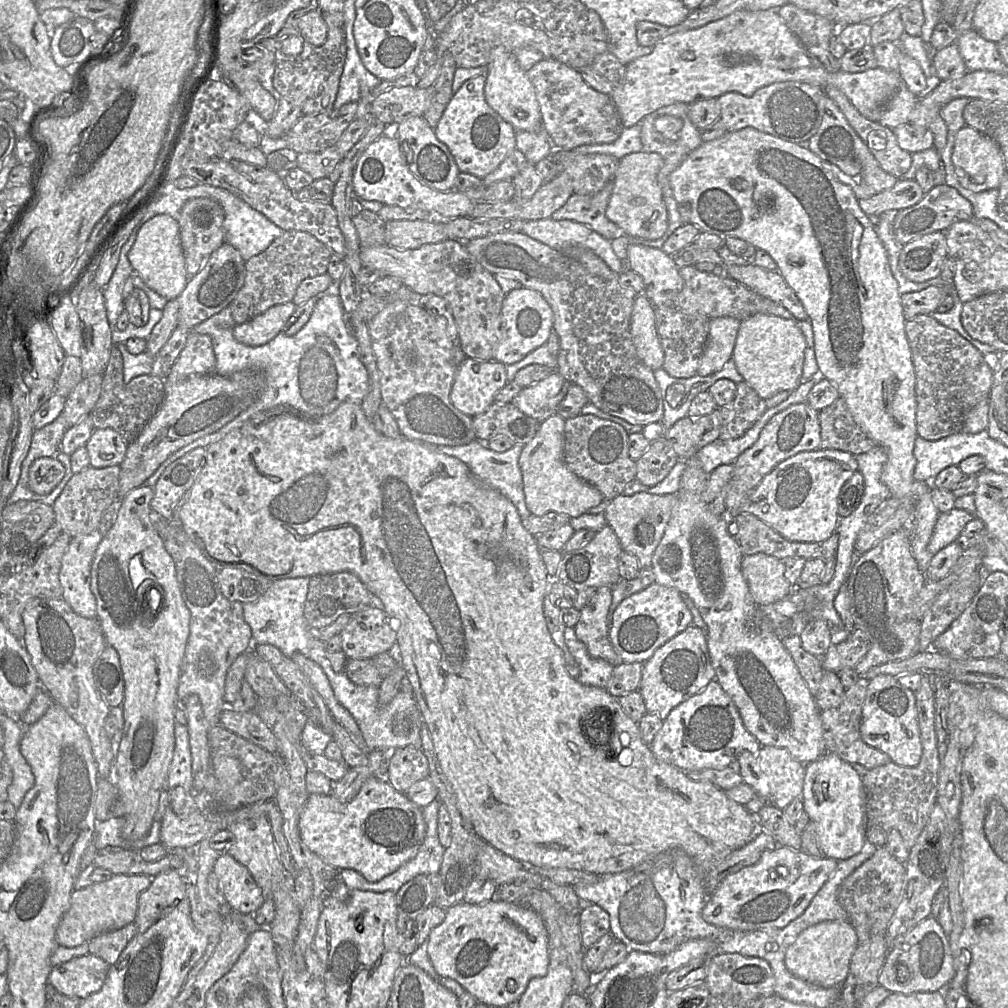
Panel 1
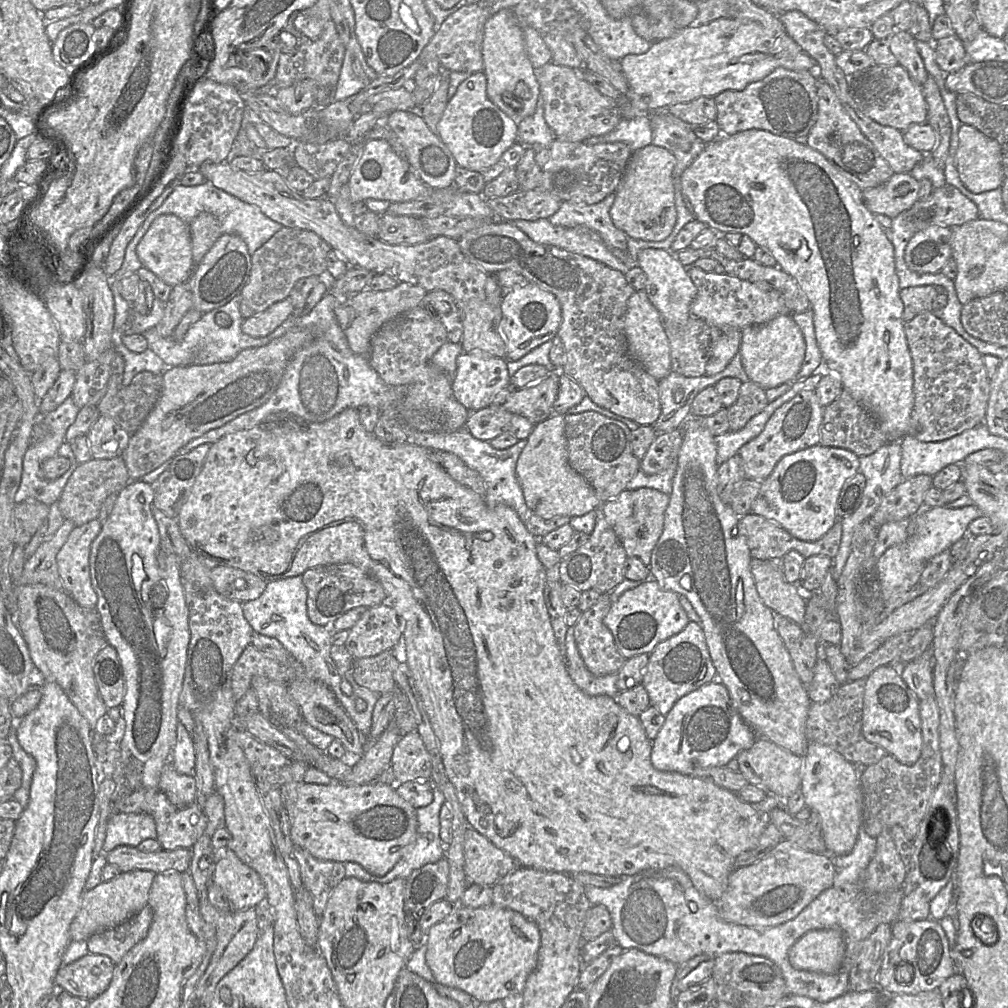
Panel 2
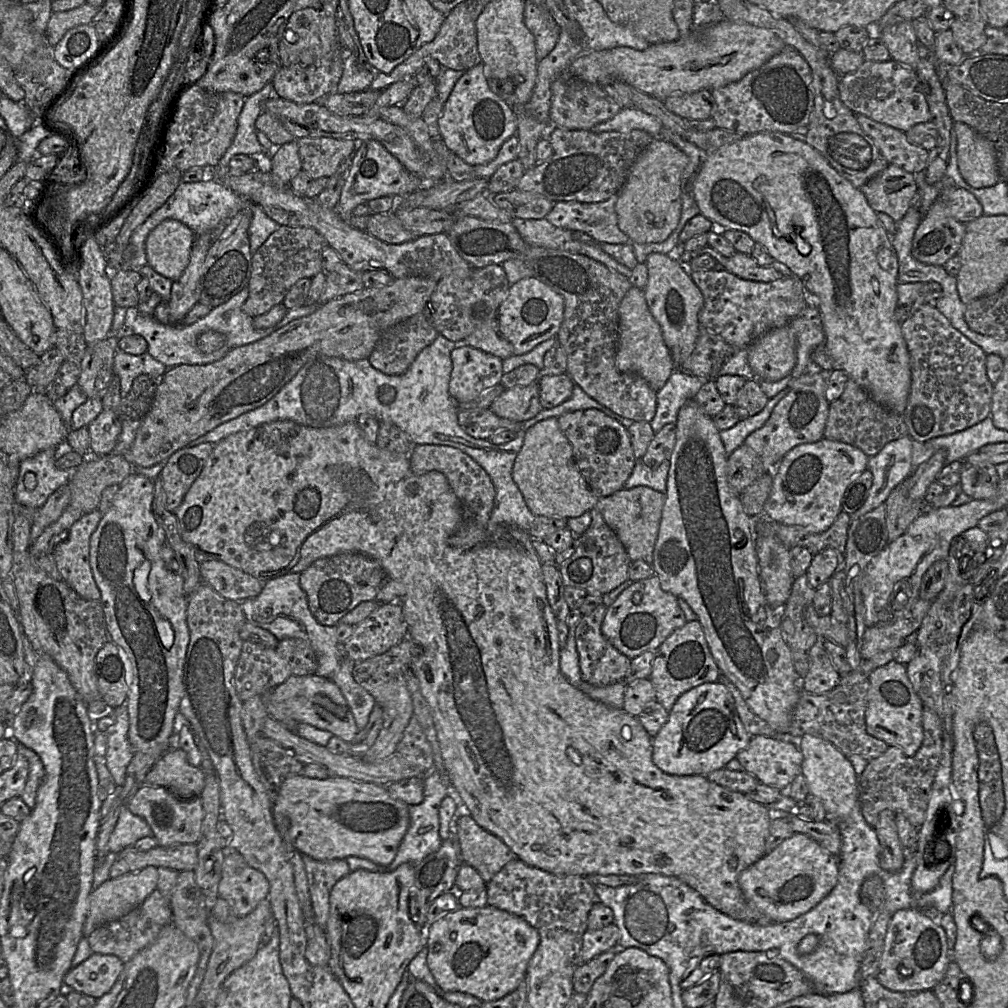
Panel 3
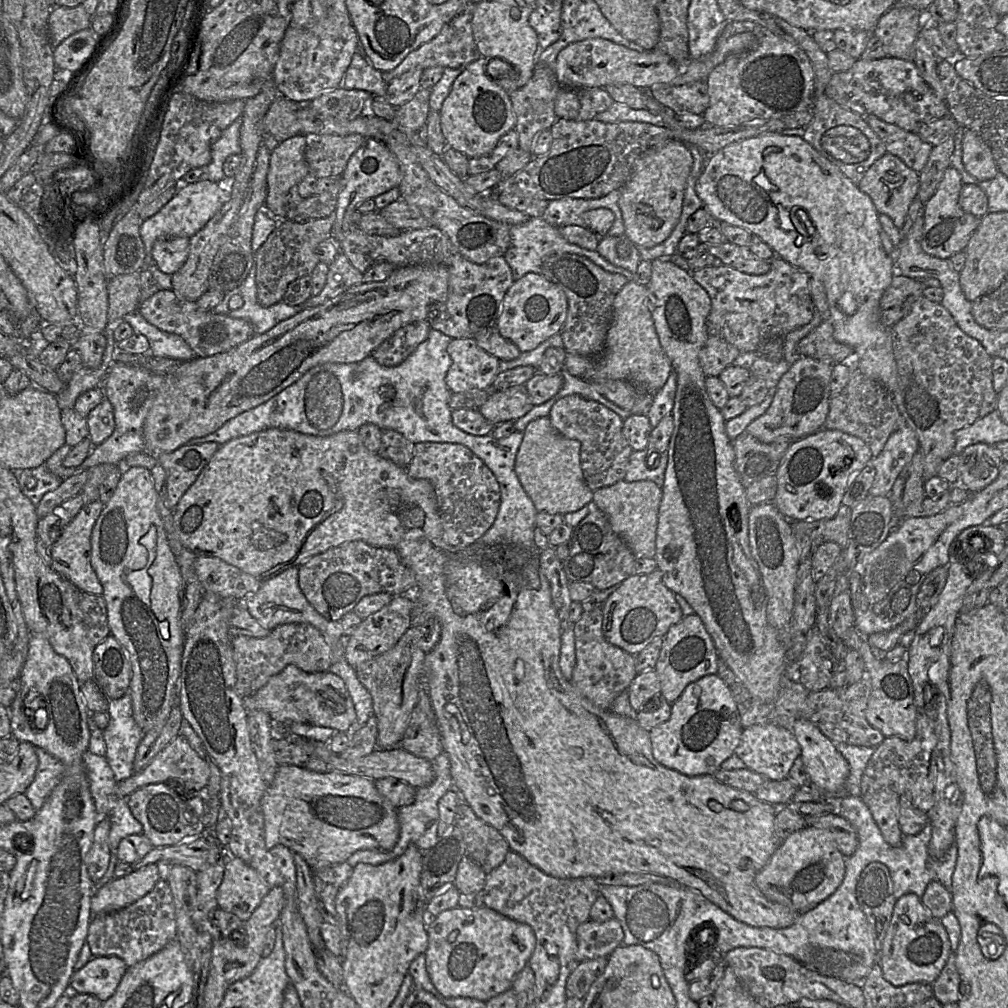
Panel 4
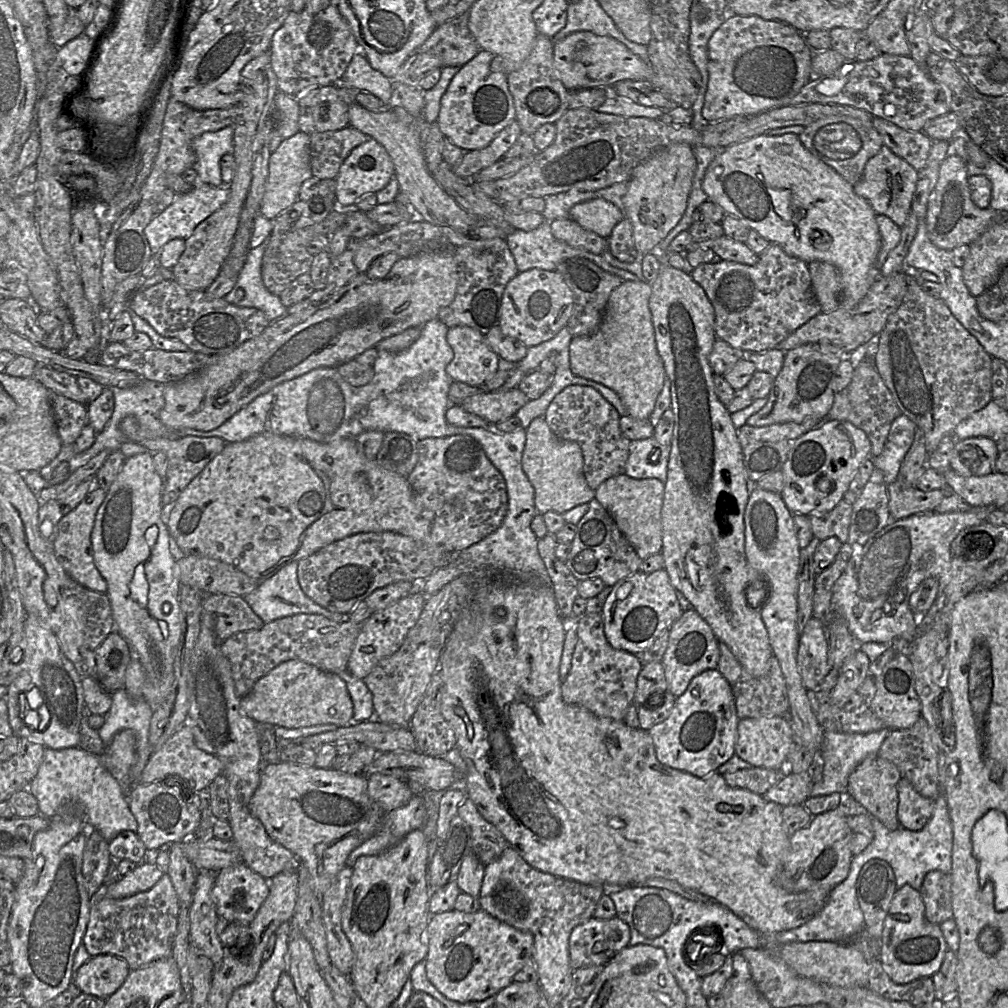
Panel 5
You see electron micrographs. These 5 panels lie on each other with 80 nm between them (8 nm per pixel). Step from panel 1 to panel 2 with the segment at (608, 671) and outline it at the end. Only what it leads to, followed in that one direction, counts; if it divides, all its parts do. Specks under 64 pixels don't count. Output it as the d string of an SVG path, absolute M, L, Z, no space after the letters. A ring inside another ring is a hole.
M568 627L566 633L566 666L571 679L584 693L591 696L617 696L618 675L596 676L587 669L577 648L573 627Z

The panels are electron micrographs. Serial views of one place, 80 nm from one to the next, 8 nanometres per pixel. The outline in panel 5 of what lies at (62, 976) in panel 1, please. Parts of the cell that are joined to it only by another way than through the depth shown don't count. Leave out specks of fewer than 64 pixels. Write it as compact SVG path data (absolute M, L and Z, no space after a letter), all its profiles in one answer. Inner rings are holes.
M116 954L91 956L73 975L73 981L83 993L107 999L115 993L130 972L127 961Z

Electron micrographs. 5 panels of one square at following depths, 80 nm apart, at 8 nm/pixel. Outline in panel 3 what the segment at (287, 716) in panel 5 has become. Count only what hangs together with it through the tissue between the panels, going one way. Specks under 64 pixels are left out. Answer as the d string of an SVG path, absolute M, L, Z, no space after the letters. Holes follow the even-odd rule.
M316 674L290 676L271 690L271 701L284 706L288 715L297 723L306 723L326 730L347 743L355 738L358 729L353 714L339 687L331 680Z

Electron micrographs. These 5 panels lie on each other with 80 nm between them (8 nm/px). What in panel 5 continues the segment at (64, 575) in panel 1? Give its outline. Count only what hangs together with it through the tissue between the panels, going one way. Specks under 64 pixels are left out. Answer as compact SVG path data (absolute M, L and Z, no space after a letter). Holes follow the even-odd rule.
M94 484L80 504L60 520L57 535L52 542L54 554L67 574L85 588L100 593L106 593L107 583L94 563L91 532L97 511L105 496L106 492L97 484Z

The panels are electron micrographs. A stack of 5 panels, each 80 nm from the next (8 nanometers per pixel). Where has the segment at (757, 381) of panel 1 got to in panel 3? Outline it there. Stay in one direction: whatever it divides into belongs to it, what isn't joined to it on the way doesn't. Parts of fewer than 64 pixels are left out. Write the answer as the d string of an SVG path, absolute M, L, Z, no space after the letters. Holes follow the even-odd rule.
M788 324L766 332L750 344L748 363L757 379L777 382L791 374L796 350L796 335Z

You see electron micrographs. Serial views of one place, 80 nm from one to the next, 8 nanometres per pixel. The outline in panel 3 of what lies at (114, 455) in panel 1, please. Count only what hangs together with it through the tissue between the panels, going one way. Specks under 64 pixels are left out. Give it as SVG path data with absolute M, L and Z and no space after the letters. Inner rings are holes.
M103 409L87 426L90 434L88 456L106 456L112 454L121 433L121 421L111 409Z

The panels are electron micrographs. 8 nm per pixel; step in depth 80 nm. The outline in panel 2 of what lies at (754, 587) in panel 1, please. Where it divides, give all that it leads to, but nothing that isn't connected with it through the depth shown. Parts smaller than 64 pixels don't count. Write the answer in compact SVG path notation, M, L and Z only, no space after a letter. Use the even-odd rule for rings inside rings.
M752 558L750 569L764 604L773 612L789 618L806 630L806 606L813 592L799 589L797 584L786 580L782 559Z

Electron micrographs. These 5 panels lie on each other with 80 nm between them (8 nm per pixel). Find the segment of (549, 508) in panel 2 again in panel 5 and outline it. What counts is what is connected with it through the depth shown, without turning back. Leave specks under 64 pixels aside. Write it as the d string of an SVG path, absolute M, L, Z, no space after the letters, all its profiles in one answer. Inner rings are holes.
M542 416L532 420L525 430L522 470L534 489L537 514L549 511L563 514L594 499L595 491L588 486L583 474L583 455L579 444L556 437Z

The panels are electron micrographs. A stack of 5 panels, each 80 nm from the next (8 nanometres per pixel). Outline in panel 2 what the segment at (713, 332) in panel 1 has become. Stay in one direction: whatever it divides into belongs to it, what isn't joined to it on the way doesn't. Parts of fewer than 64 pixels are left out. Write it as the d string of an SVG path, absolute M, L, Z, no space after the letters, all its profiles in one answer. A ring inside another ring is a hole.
M736 329L721 331L721 336L715 344L706 364L705 375L707 376L723 371L733 357L739 353L742 331Z

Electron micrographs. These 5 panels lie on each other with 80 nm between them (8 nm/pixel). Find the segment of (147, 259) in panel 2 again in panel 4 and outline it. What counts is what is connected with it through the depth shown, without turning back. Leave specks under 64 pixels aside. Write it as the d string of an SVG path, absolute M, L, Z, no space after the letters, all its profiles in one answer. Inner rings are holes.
M188 237L158 239L151 250L153 263L163 273L173 275L187 259L189 239Z

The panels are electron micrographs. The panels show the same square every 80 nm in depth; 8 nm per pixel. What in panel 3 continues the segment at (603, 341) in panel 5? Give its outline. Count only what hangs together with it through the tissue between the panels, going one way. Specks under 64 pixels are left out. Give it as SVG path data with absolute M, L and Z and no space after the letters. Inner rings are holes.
M632 286L619 306L619 325L615 366L623 373L632 373L643 378L656 392L660 390L675 369L661 328L652 316L644 290Z

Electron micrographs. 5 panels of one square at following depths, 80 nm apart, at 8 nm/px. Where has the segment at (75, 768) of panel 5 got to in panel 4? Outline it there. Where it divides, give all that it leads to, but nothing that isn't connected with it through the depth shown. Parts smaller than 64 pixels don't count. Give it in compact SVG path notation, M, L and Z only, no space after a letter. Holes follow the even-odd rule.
M36 748L38 767L32 783L24 794L30 800L34 809L38 811L46 799L60 782L63 773L63 764L51 754L41 748ZM86 751L82 760L97 814L110 820L108 844L115 854L123 838L143 833L142 824L132 815L127 799L116 795L117 781L106 757Z

